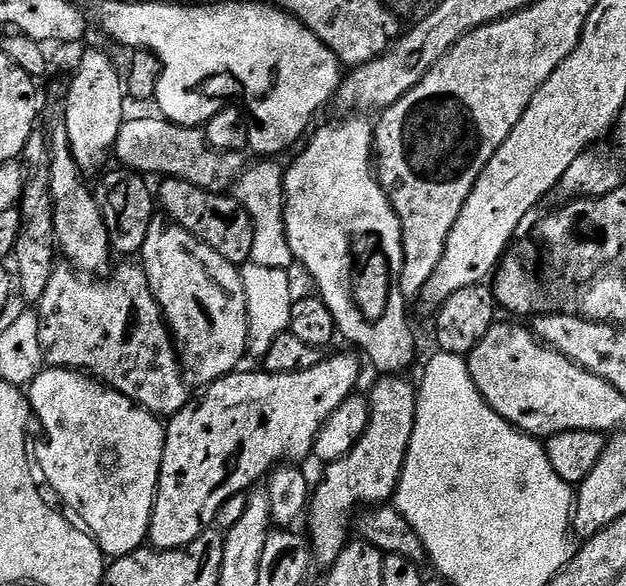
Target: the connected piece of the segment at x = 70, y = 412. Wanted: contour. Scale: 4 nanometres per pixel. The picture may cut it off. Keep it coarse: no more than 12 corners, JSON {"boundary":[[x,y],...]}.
{"boundary":[[46,366],[35,467],[106,556],[142,550],[162,420]]}

